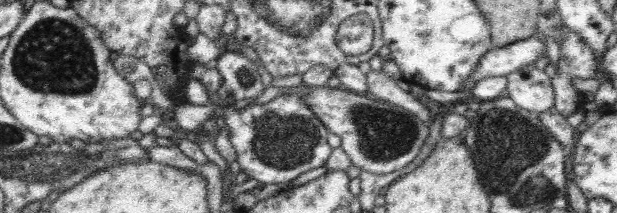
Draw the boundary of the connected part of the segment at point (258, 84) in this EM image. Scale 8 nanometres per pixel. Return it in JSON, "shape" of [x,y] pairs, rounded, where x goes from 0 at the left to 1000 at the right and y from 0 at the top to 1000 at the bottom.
{"shape":[[[363,239],[350,286],[350,319],[360,362],[353,441],[353,498],[378,493],[381,479],[413,469],[426,441],[423,352],[417,305],[384,244]]]}

